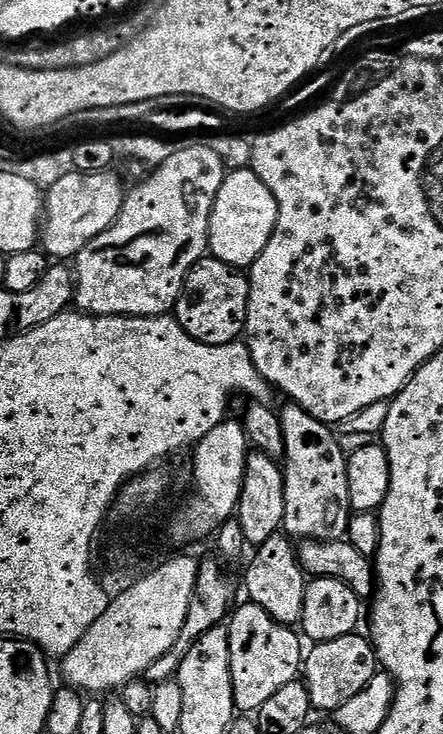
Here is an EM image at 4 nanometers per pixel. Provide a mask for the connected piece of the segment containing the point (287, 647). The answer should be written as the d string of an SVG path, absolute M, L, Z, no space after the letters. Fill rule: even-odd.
M251 602L240 604L232 612L226 627L230 634L230 674L234 682L234 702L241 713L259 713L260 708L266 706L266 702L270 702L278 690L282 690L282 686L293 683L301 675L302 661L306 656L305 649L300 649L301 637L295 627L279 624L270 614L266 614L266 610L262 610L262 606Z

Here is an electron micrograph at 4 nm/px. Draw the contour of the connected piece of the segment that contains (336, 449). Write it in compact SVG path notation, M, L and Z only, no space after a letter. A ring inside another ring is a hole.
M301 406L280 412L284 431L284 485L286 514L283 531L289 537L306 540L343 540L354 515L350 502L348 456L333 429Z

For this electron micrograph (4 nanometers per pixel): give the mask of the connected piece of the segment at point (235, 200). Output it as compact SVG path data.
M251 167L229 171L222 182L222 190L218 190L218 198L214 198L208 227L208 252L232 268L251 269L262 250L266 250L277 218L278 202L274 194L270 194L266 182L262 182Z

